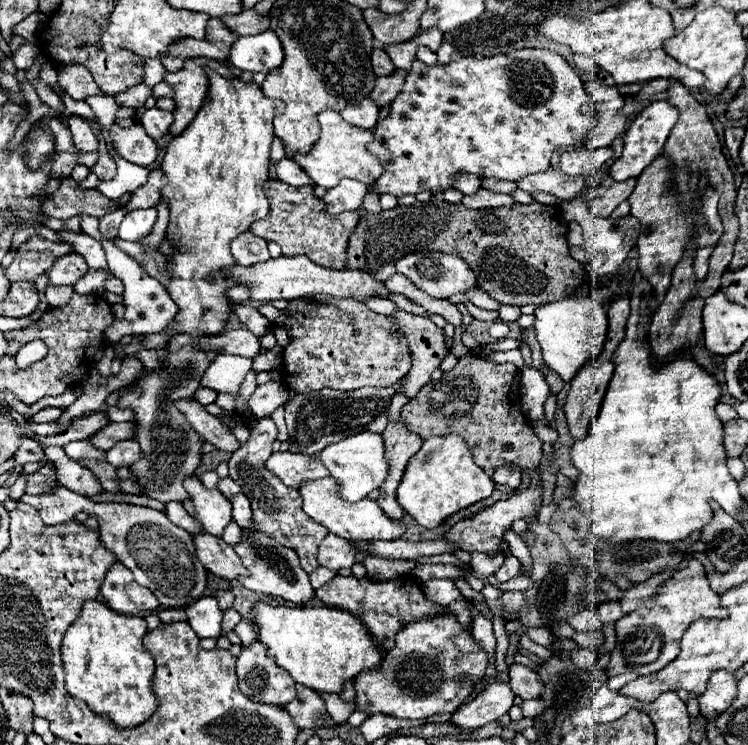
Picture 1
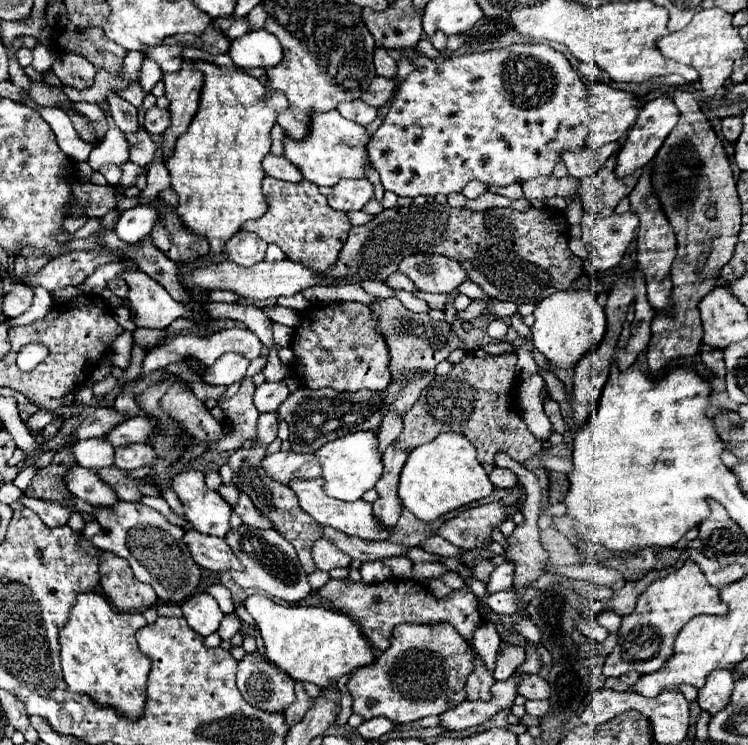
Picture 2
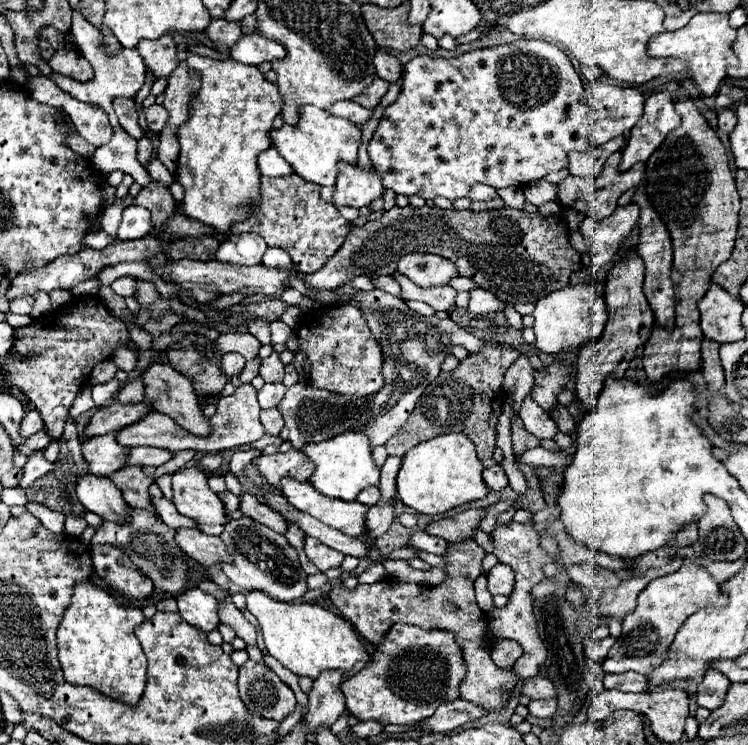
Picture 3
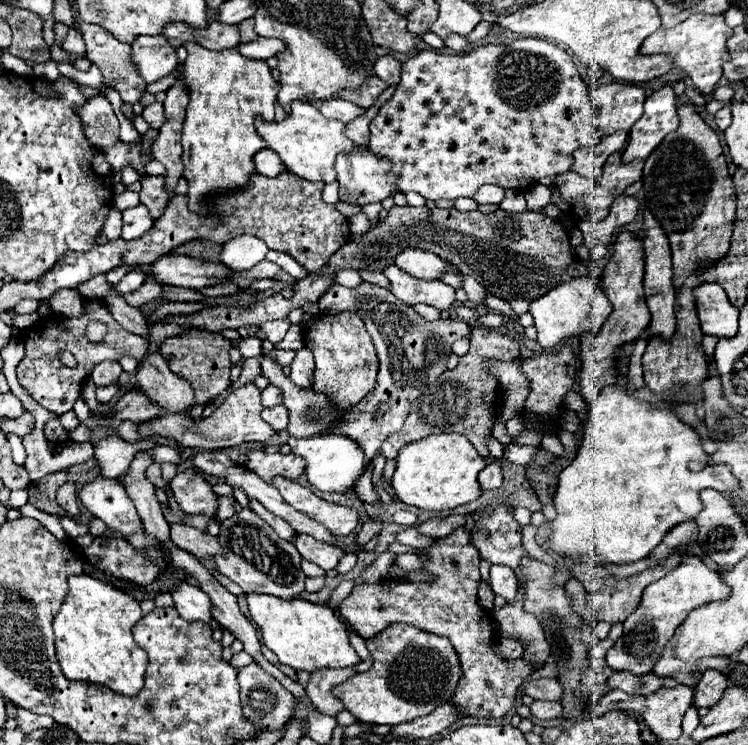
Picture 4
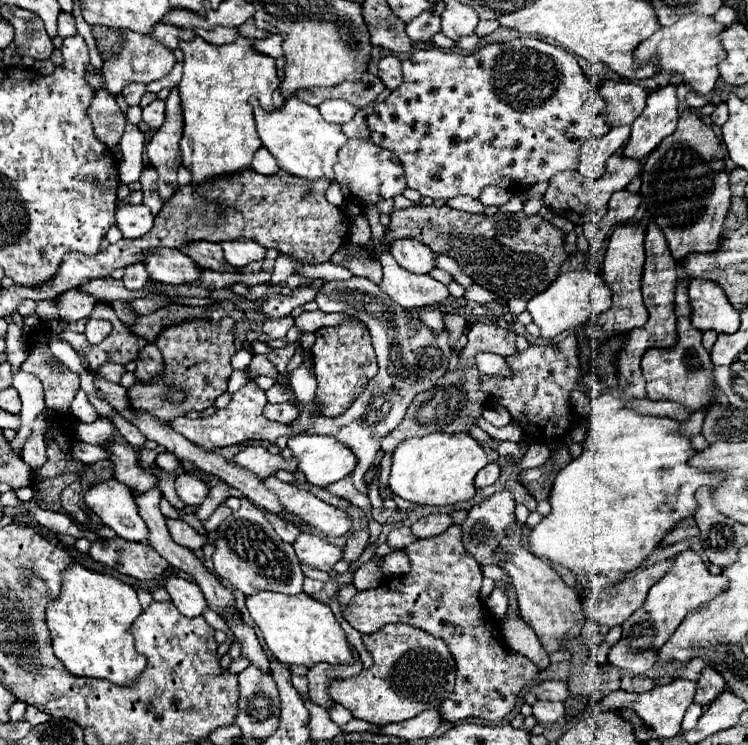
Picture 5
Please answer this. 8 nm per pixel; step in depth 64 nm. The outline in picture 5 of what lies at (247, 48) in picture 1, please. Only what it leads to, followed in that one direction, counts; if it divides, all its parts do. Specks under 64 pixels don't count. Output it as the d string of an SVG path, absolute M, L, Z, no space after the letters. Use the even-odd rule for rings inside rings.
M270 34L268 38L258 40L254 46L256 46L258 52L268 54L268 56L272 56L272 58L282 58L282 56L284 56L284 50L282 50L282 36Z

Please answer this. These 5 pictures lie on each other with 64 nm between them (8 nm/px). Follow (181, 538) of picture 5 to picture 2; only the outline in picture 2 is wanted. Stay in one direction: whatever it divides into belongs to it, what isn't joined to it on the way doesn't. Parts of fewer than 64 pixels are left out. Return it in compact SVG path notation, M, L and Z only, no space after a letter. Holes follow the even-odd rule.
M194 528L184 532L184 542L198 566L220 572L220 570L242 570L238 558L230 550L224 538L200 534Z

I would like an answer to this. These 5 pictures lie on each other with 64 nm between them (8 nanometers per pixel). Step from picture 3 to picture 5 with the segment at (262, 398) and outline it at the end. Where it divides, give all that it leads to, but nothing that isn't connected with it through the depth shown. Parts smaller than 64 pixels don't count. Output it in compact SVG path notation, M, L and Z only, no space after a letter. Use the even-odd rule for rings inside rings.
M274 384L270 390L266 390L266 396L268 396L268 402L290 402L292 390L282 384Z

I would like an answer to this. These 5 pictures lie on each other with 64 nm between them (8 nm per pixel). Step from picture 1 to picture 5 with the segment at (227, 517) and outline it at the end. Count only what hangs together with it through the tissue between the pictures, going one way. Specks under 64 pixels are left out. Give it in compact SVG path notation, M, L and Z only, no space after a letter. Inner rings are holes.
M182 474L176 478L176 492L186 506L192 506L192 504L200 506L208 496L208 490L210 490L208 484L202 478L196 478L192 474Z

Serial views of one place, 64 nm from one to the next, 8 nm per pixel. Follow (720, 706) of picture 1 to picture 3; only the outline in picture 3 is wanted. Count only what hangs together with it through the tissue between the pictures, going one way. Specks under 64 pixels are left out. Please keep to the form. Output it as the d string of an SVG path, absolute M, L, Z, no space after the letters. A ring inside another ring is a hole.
M710 668L704 674L704 680L698 684L698 692L696 692L698 706L708 708L708 710L718 708L726 698L728 686L730 686L730 680L722 672Z

